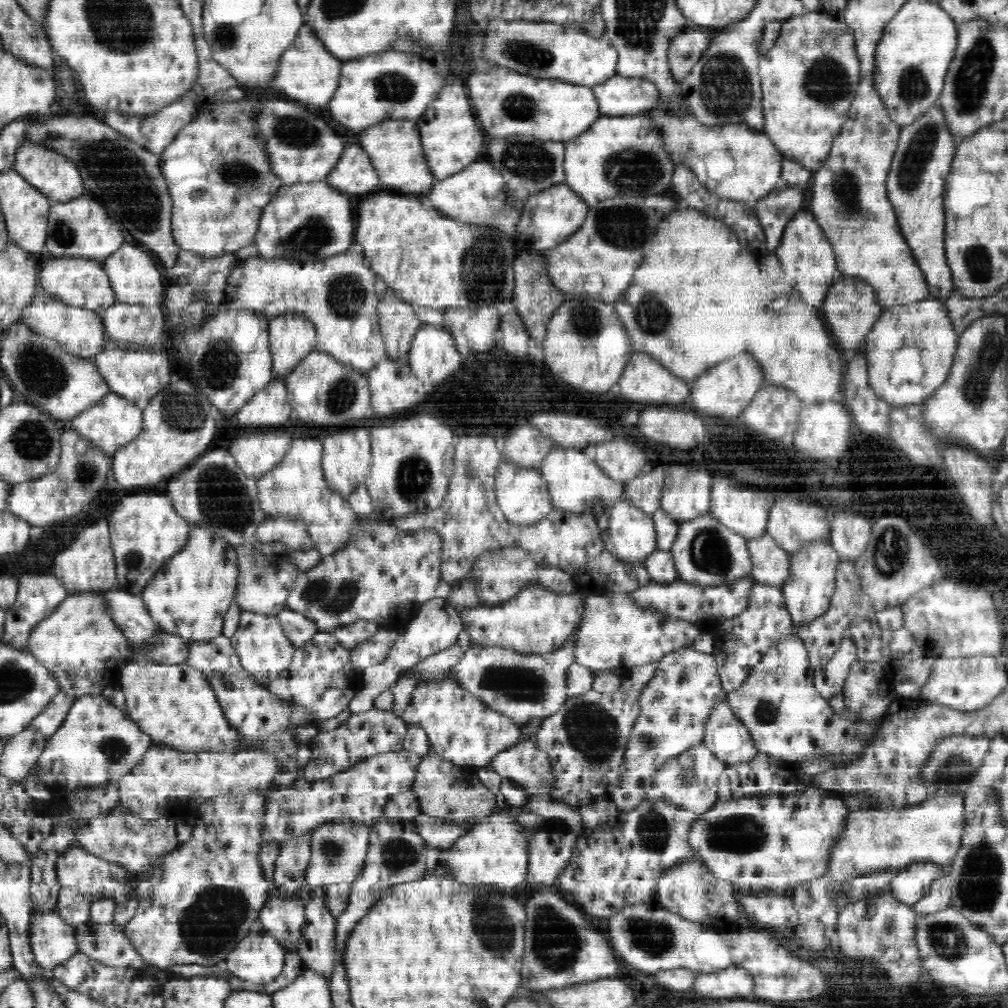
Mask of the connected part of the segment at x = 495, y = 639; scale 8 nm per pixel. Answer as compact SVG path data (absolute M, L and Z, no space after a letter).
M534 583L533 586L524 587L505 603L470 608L458 613L463 628L469 631L471 646L477 644L480 648L495 646L513 648L520 653L546 653L562 648L562 644L580 623L584 608L584 601L576 592L559 595Z

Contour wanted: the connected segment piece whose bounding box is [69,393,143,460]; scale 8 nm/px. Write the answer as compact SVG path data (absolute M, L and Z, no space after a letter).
M110 393L94 406L80 412L76 418L70 420L69 424L80 432L82 437L90 439L90 443L98 445L105 456L112 460L116 451L141 434L143 409L139 403L126 400L126 397L119 394Z

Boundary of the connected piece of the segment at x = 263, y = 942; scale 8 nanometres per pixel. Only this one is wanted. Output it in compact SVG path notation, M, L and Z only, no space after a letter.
M258 929L256 933L250 933L250 936L242 939L226 957L224 963L230 969L231 974L243 981L268 984L282 972L285 952L286 949L280 945L278 939L274 938L270 933Z

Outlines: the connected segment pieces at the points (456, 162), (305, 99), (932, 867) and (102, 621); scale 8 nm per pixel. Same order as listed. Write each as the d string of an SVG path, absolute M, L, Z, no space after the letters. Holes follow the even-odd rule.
M452 73L447 76L447 80L448 83L441 90L436 102L429 104L424 116L417 123L421 132L422 150L436 181L460 172L472 162L476 163L484 146L484 134L476 124L464 84L460 84L460 80ZM458 120L472 120L472 122L458 122Z
M304 24L292 46L289 46L281 56L276 78L271 85L292 101L307 104L312 108L326 106L337 91L341 79L342 63L342 60L338 60L332 52L325 48L313 29L308 24Z
M932 862L914 863L899 868L890 885L893 896L902 904L916 904L925 896L934 880L949 872L950 864L940 865Z
M98 591L68 596L54 612L50 613L50 616L34 627L27 640L28 651L53 673L54 680L58 681L61 691L73 697L100 695L103 688L117 687L121 670L129 663L129 656L132 655L132 645L109 615L108 600L105 600L105 596L105 592Z

